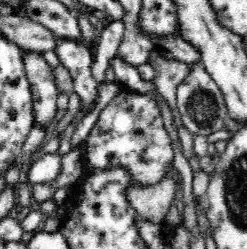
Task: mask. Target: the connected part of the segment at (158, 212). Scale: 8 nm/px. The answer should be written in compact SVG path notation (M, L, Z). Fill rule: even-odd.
M171 167L167 168L164 178L158 184L144 187L135 181L126 190L126 199L130 201L132 208L150 222L162 223L168 208L172 206L176 185L172 179Z

